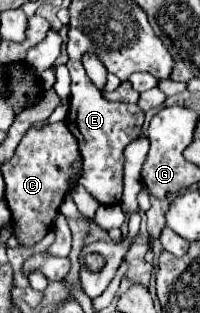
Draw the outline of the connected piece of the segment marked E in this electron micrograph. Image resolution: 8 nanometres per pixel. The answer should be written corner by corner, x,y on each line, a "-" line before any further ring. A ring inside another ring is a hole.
67,61
71,73
71,103
67,115
67,127
79,141
83,155
83,173
79,183
103,205
115,205
121,201
123,191
123,147
141,135
143,111
139,105
125,105
107,101
93,81
87,77
81,61

